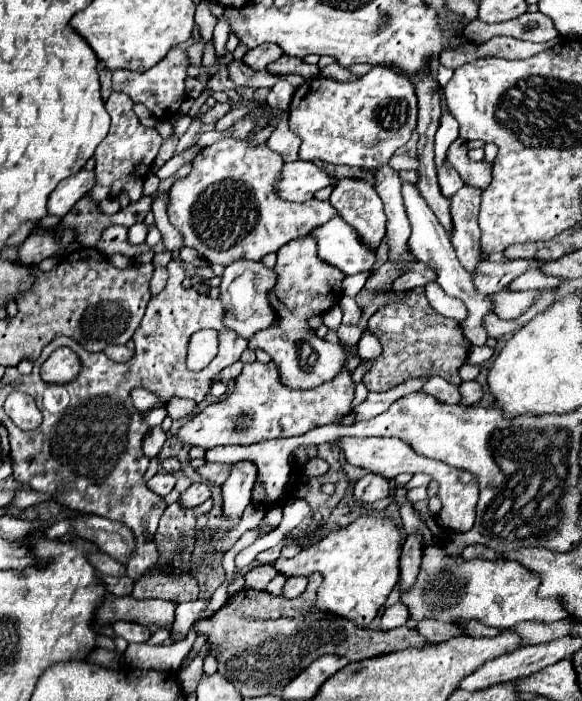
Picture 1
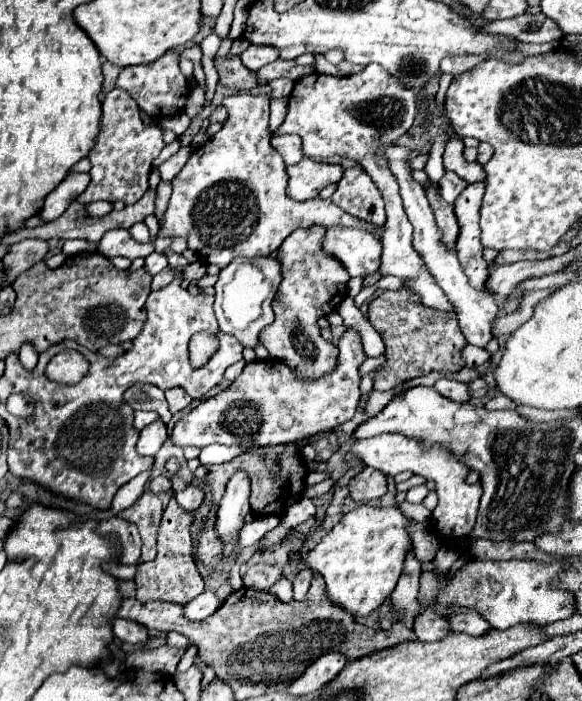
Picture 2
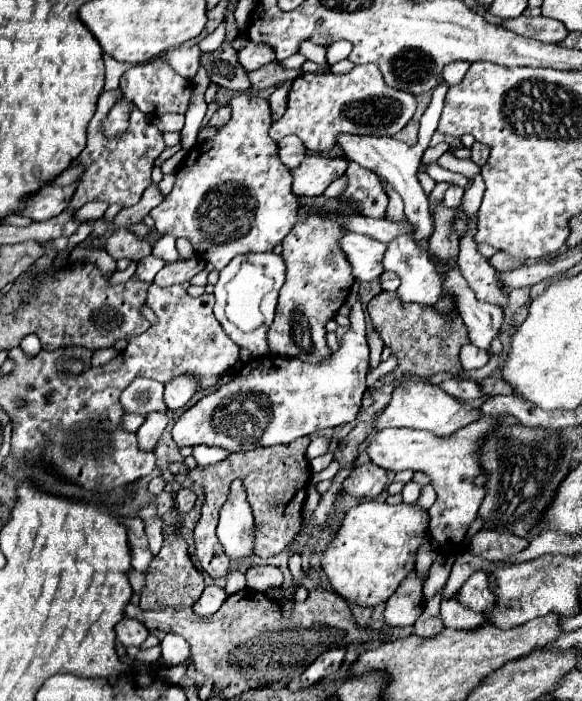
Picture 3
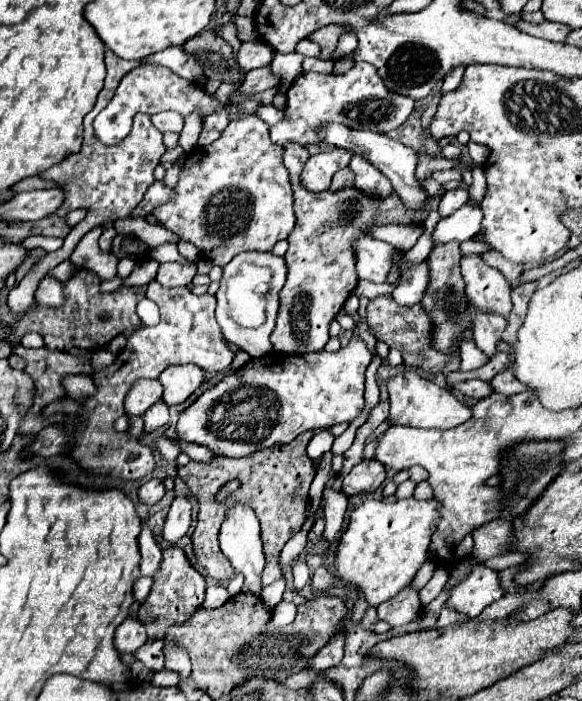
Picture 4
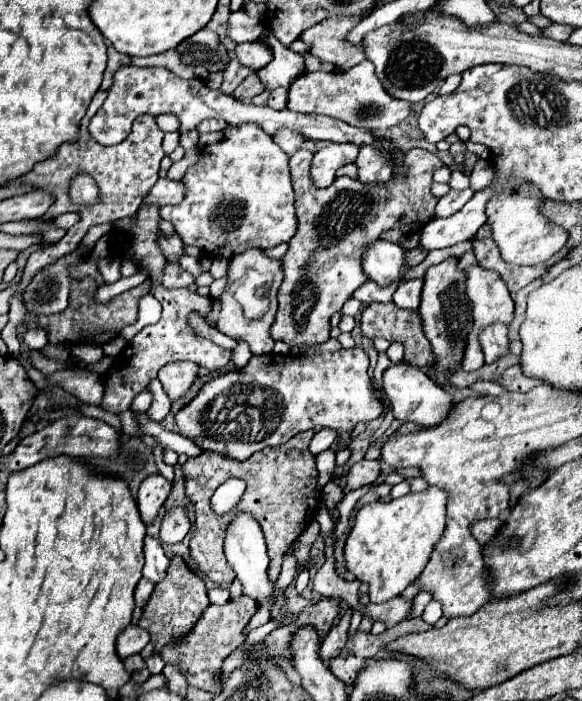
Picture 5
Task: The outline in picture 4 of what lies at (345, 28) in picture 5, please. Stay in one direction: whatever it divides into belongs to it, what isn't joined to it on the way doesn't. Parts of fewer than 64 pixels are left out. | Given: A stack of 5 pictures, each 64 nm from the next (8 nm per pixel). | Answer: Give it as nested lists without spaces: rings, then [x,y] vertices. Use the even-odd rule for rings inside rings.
[[[326,26],[322,30],[316,30],[310,36],[310,40],[316,42],[322,48],[322,56],[320,56],[322,60],[330,60],[332,58],[332,52],[336,48],[336,42],[338,42],[340,34],[342,34],[342,30],[338,30],[338,26]]]

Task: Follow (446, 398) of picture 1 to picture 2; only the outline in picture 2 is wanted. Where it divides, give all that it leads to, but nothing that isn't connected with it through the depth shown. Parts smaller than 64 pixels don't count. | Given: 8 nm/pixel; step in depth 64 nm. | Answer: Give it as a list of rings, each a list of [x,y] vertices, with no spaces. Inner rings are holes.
[[[440,378],[440,380],[436,380],[436,384],[432,388],[438,390],[438,394],[442,394],[444,398],[448,398],[452,402],[466,402],[466,400],[470,400],[468,384],[464,384],[464,382]]]

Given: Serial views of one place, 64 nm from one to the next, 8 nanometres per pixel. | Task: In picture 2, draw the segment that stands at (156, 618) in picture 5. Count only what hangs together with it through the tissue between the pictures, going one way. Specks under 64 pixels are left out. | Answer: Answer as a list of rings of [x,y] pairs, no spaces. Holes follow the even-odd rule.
[[[175,495],[162,514],[162,522],[158,528],[158,554],[154,560],[138,566],[134,576],[136,582],[136,598],[138,600],[168,600],[176,604],[188,604],[204,590],[204,582],[196,570],[192,556],[192,536],[190,526],[196,512],[186,512],[176,504]]]

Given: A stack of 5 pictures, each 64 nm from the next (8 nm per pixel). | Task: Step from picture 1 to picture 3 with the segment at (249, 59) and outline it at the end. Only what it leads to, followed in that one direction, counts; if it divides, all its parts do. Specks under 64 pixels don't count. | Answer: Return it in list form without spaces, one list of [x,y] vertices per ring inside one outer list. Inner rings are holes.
[[[248,42],[248,46],[244,50],[238,52],[238,60],[244,66],[244,70],[252,72],[256,68],[262,68],[270,62],[274,62],[274,50],[270,46],[258,46],[254,42]]]

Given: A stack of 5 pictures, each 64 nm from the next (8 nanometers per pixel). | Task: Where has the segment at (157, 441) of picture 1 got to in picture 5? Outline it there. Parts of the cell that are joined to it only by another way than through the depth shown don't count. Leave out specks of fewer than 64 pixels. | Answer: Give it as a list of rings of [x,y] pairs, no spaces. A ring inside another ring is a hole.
[[[158,380],[150,382],[150,392],[154,394],[154,402],[152,402],[152,406],[148,408],[146,416],[148,416],[150,420],[154,420],[154,422],[162,422],[162,420],[168,416],[168,412],[170,412],[170,400],[168,400],[168,396],[166,396],[166,392],[162,390],[162,386],[160,386]]]

